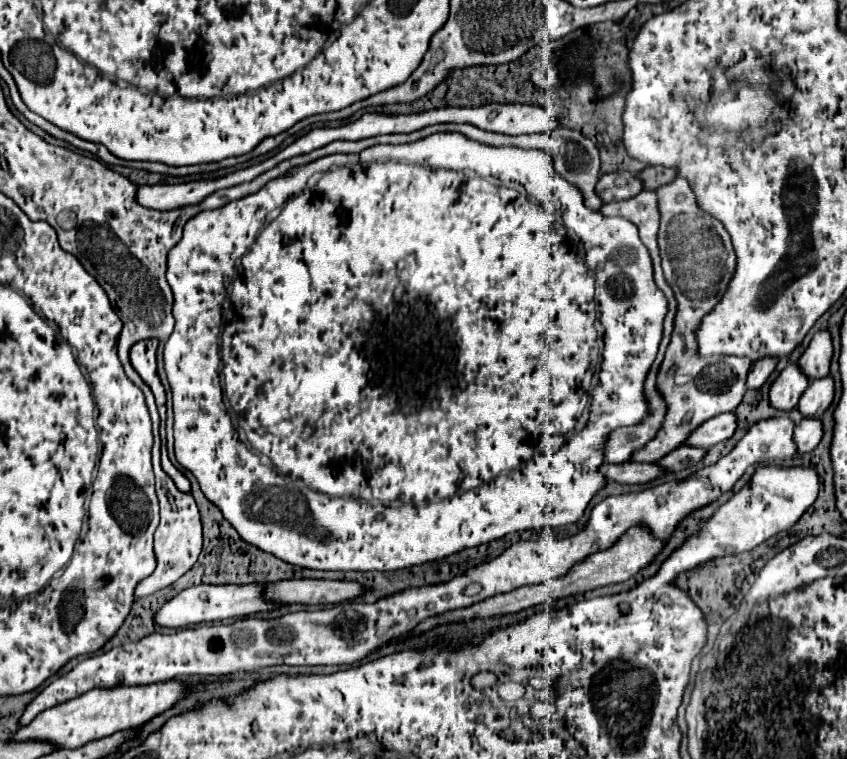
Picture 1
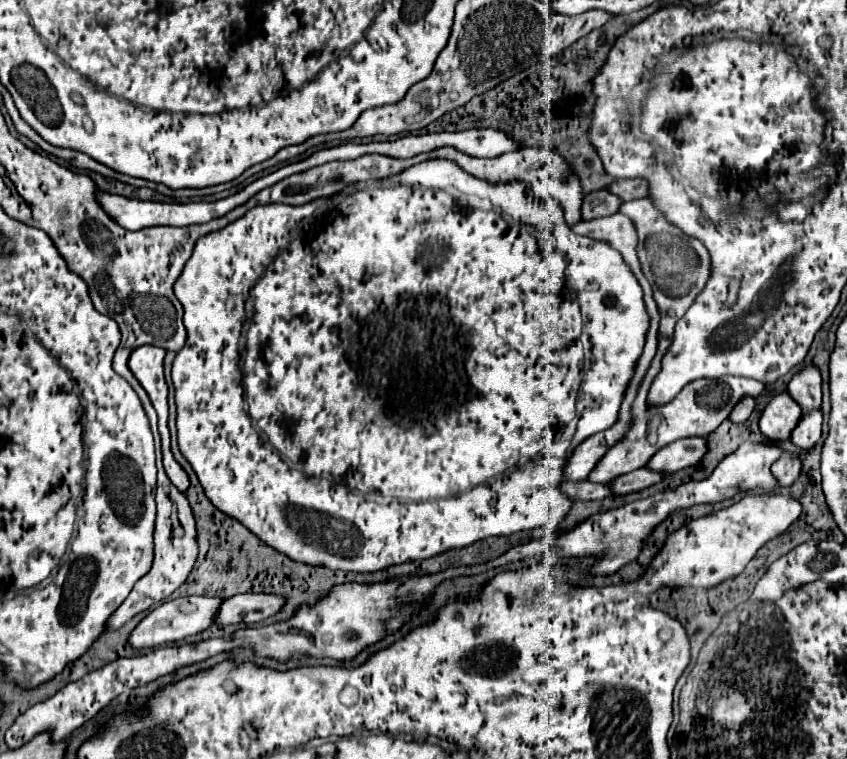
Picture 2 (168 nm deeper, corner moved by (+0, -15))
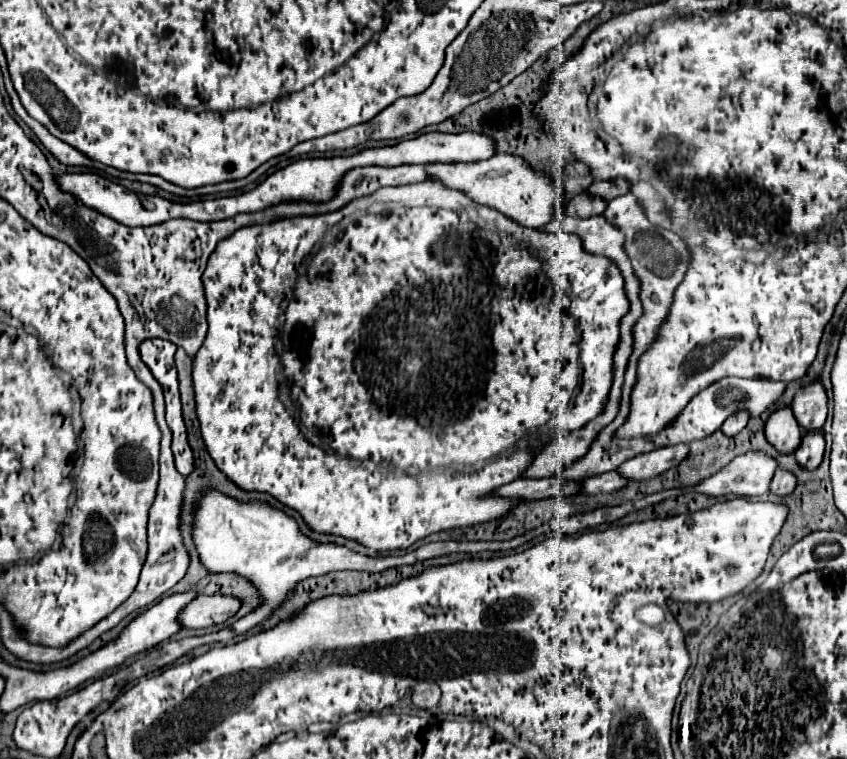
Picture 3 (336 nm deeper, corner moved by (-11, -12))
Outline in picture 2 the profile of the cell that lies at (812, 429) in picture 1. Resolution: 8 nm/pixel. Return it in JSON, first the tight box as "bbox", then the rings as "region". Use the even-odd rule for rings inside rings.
{"bbox":[772,453,800,487],"region":[[[784,453],[780,461],[772,465],[772,475],[776,475],[776,481],[780,487],[790,487],[798,475],[800,475],[800,459],[794,453]]]}

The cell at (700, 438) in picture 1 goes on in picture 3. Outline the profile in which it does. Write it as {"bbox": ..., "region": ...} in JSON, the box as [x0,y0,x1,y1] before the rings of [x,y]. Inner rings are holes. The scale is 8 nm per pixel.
{"bbox":[617,444,689,480],"region":[[[677,444],[677,446],[663,446],[657,448],[655,452],[639,454],[631,462],[623,464],[617,472],[631,478],[631,480],[647,480],[655,478],[661,472],[667,472],[669,468],[675,468],[689,456],[689,446],[687,444]]]}

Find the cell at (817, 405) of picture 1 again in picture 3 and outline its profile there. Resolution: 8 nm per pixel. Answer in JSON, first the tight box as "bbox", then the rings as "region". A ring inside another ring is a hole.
{"bbox":[795,430,825,470],"region":[[[815,430],[807,432],[801,438],[799,448],[795,450],[795,458],[803,468],[815,470],[823,460],[823,452],[825,452],[825,434],[823,430]]]}

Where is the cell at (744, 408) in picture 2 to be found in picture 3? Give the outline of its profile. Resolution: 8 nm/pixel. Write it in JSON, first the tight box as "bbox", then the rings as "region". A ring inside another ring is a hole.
{"bbox":[721,412,751,436],"region":[[[735,412],[735,414],[729,416],[729,420],[723,424],[721,430],[723,430],[727,436],[735,436],[735,434],[739,434],[739,432],[747,426],[749,418],[751,418],[749,412]]]}

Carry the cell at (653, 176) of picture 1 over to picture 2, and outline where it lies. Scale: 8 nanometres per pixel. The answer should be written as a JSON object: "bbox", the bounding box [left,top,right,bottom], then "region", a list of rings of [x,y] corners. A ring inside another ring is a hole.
{"bbox":[608,179,648,201],"region":[[[624,179],[624,181],[614,181],[612,185],[608,185],[608,191],[618,195],[622,201],[646,197],[646,189],[648,189],[646,181],[642,179]]]}

